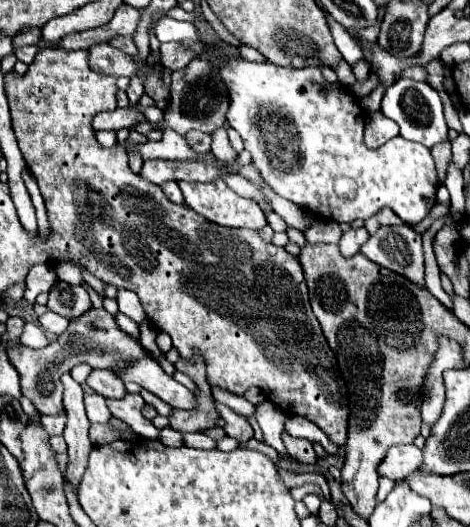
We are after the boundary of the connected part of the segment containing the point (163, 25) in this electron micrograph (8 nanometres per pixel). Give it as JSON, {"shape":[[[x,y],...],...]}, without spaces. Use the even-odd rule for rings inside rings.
{"shape":[[[162,17],[160,23],[156,23],[156,37],[162,43],[180,41],[184,45],[192,45],[200,57],[208,57],[212,63],[216,61],[230,95],[228,123],[244,139],[244,149],[252,153],[252,165],[260,171],[262,179],[284,199],[294,201],[298,207],[316,211],[322,219],[338,223],[368,219],[382,207],[390,207],[408,225],[420,223],[430,213],[440,185],[430,149],[416,141],[402,139],[400,135],[378,149],[366,147],[362,139],[364,111],[350,87],[344,87],[342,83],[328,83],[318,67],[288,69],[272,63],[250,63],[246,59],[222,59],[218,51],[206,49],[198,43],[196,27],[186,21]]]}

